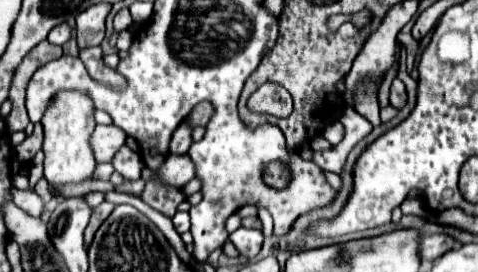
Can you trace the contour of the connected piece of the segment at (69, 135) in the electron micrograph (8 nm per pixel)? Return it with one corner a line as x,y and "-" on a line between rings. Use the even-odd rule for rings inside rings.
59,90
43,118
43,130
45,130
45,140
43,140
43,152
45,152
45,178
49,184
67,184
67,182
83,182
93,174
95,168
95,156
93,148
89,144
89,138
95,130
95,108
93,100
81,92
81,90

